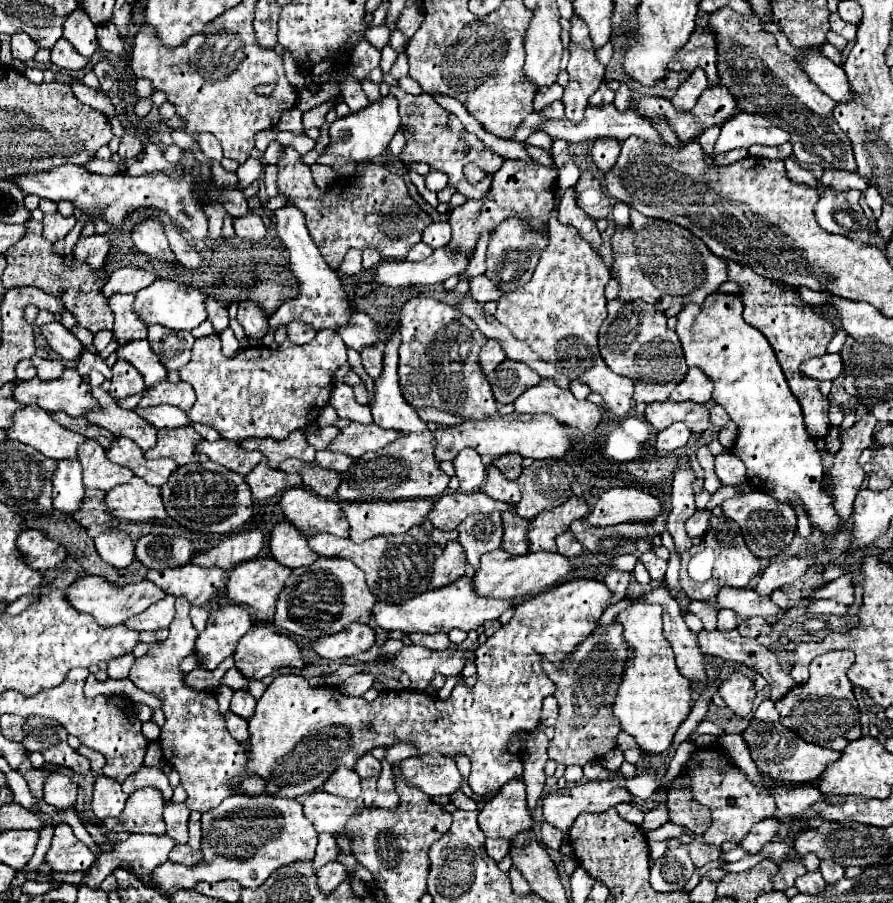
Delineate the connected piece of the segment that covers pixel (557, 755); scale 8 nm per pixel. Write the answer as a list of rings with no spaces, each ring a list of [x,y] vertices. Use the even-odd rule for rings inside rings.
[[[614,622],[610,626],[600,626],[590,638],[586,638],[576,652],[566,660],[562,670],[554,664],[544,662],[544,670],[556,684],[556,700],[560,704],[560,714],[556,720],[556,736],[550,740],[548,756],[558,764],[584,766],[586,762],[600,760],[602,754],[616,748],[616,736],[620,732],[618,720],[612,716],[612,704],[622,680],[624,660],[628,658],[628,646],[622,638],[622,628]]]

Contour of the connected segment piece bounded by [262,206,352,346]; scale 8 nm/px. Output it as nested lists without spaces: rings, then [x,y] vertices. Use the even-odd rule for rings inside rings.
[[[284,206],[284,208],[278,208],[274,212],[274,218],[276,218],[278,236],[284,242],[284,246],[290,250],[290,268],[292,268],[292,272],[294,272],[294,276],[298,280],[298,296],[292,298],[290,302],[282,304],[278,308],[278,312],[274,316],[270,316],[270,330],[262,338],[262,344],[266,344],[266,346],[272,344],[272,340],[274,340],[272,332],[274,332],[276,326],[282,324],[282,316],[300,318],[302,322],[312,324],[316,330],[322,330],[322,328],[338,330],[338,328],[346,326],[348,320],[350,320],[350,314],[352,314],[352,304],[348,302],[348,296],[346,296],[346,292],[344,292],[344,288],[340,284],[338,274],[326,264],[322,254],[318,252],[318,246],[310,238],[308,228],[304,224],[302,212],[298,208],[294,208],[294,206]]]

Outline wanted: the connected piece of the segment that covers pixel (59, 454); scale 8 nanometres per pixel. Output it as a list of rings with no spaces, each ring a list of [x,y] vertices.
[[[24,406],[14,412],[12,426],[6,430],[6,438],[28,444],[46,458],[54,460],[76,456],[76,446],[84,440],[84,436],[56,424],[52,414],[38,406]]]

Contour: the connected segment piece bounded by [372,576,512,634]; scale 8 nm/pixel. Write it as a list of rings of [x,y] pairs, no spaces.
[[[462,576],[460,580],[456,580],[448,586],[426,590],[424,594],[418,594],[404,604],[376,602],[372,608],[372,616],[374,616],[376,626],[380,626],[382,630],[400,630],[406,634],[412,634],[412,632],[436,634],[436,632],[450,632],[452,628],[460,628],[460,630],[470,632],[490,620],[498,620],[500,614],[504,610],[508,610],[510,606],[512,606],[512,602],[508,602],[508,600],[480,598],[472,590],[472,578]]]

